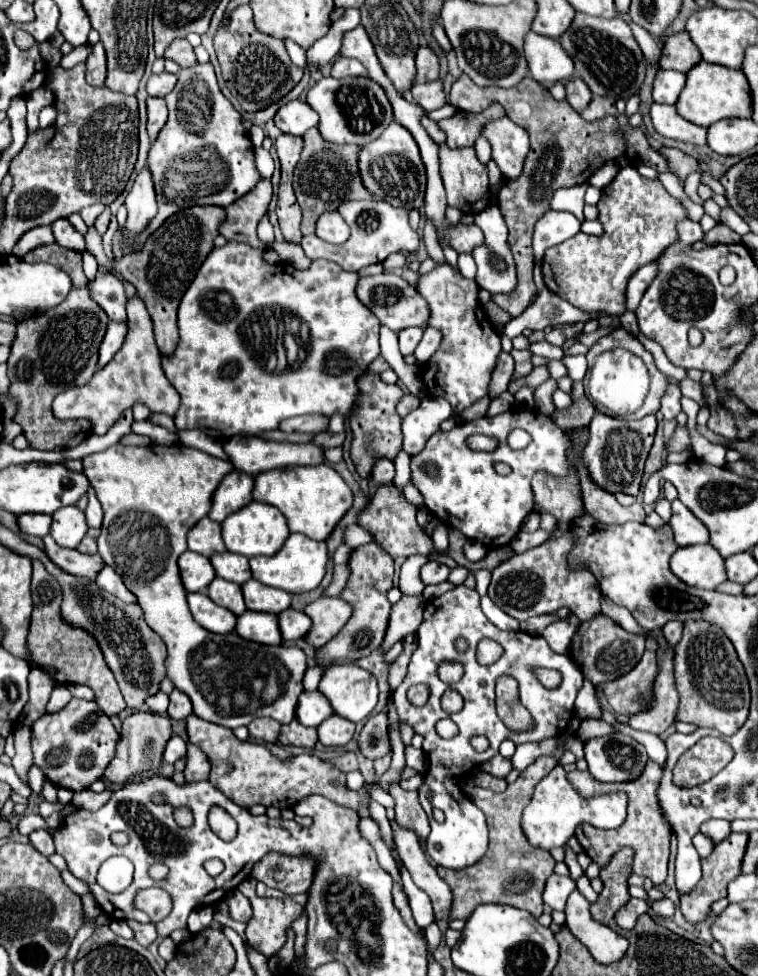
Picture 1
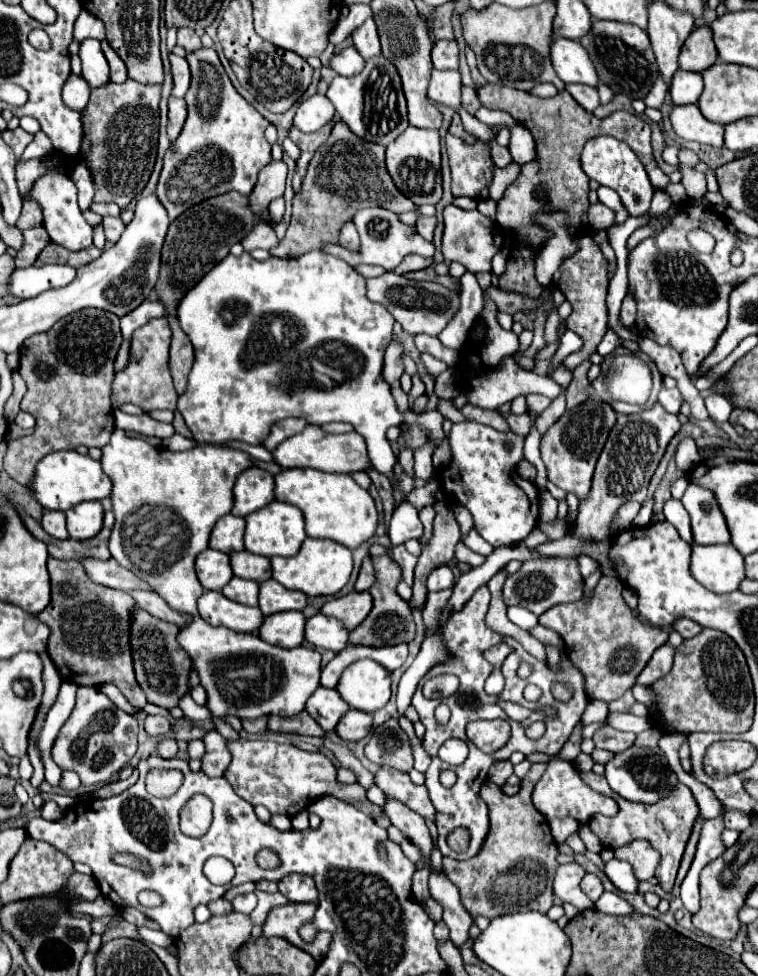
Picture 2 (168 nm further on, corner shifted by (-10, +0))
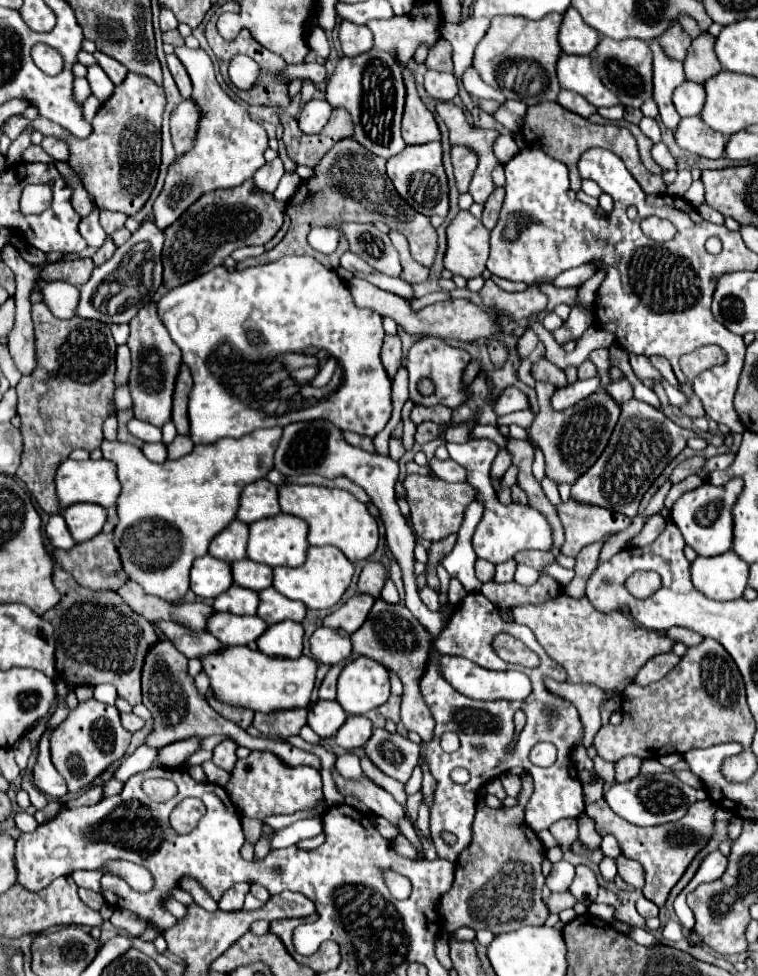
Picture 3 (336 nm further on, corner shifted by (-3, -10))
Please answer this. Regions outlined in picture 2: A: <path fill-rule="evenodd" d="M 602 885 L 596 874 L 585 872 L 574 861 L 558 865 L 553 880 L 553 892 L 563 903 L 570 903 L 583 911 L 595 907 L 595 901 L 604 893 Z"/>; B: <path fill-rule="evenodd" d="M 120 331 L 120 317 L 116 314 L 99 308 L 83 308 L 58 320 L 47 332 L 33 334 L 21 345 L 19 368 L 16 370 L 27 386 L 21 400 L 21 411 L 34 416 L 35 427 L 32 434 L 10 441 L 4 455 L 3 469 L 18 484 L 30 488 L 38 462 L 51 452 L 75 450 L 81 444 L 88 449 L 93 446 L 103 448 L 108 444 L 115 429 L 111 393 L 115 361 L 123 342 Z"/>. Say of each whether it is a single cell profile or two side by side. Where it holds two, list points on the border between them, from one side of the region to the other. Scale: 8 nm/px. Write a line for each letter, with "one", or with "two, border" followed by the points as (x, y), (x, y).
A: two, border (586, 872), (579, 881), (579, 887), (594, 901)
B: one

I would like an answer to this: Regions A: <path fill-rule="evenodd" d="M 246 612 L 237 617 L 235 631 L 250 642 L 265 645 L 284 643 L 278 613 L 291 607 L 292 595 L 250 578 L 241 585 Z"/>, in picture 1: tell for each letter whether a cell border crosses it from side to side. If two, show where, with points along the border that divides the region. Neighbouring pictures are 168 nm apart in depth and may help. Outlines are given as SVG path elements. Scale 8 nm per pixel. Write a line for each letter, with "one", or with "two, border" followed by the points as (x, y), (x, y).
A: two, border (246, 610), (264, 611), (277, 615)

